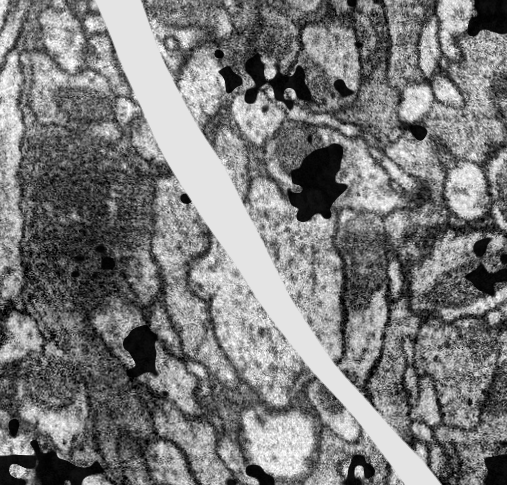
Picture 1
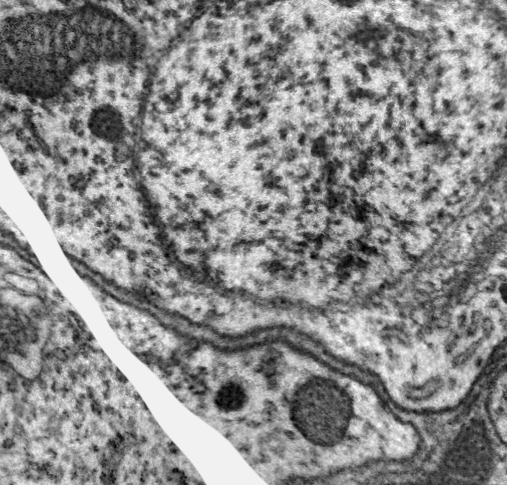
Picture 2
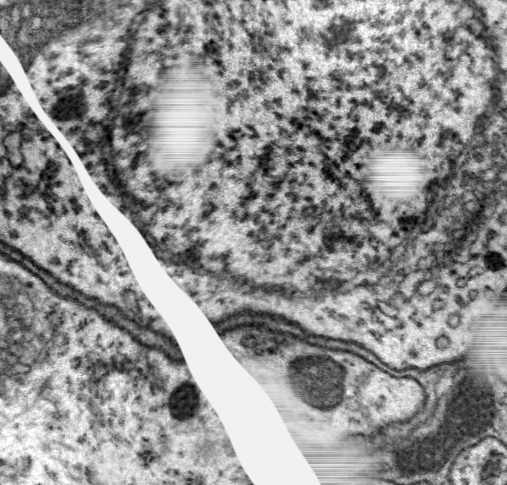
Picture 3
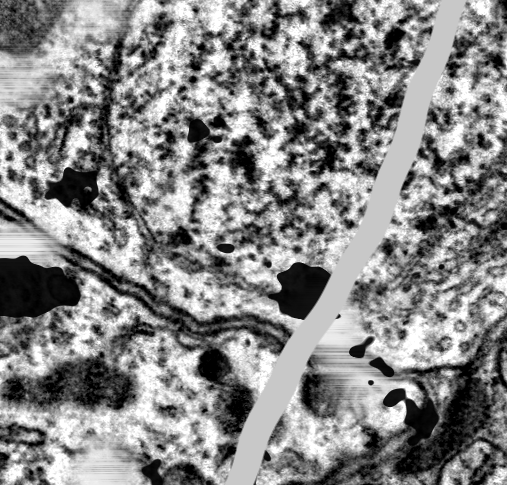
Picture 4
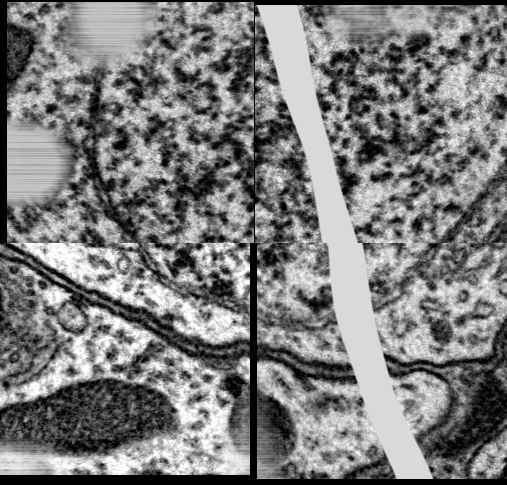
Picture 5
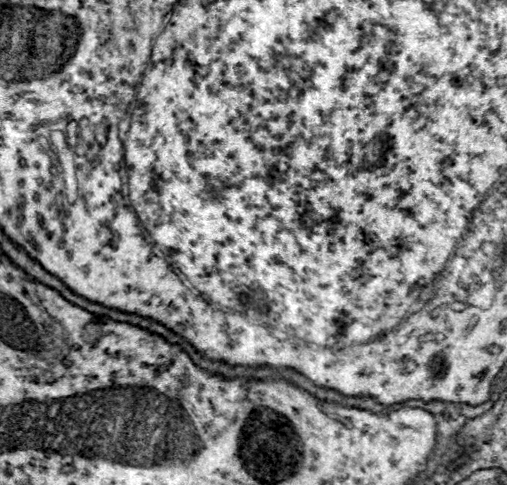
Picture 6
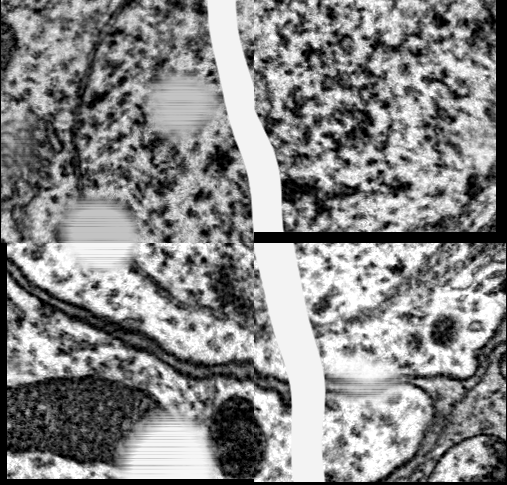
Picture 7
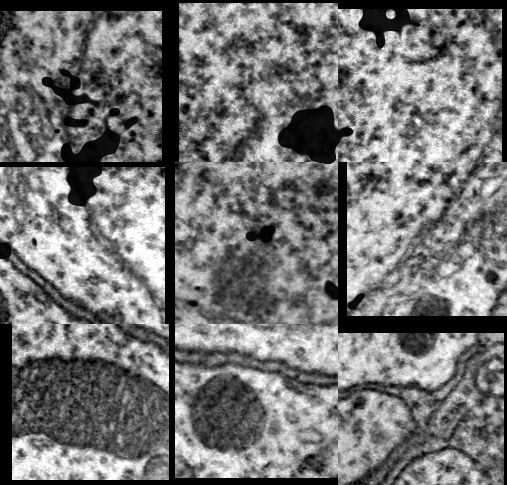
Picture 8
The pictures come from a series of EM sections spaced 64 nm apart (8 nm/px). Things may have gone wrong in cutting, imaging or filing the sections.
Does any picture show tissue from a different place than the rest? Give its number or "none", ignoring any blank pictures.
1

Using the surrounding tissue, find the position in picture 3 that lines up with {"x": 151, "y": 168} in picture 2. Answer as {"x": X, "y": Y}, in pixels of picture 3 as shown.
{"x": 134, "y": 145}

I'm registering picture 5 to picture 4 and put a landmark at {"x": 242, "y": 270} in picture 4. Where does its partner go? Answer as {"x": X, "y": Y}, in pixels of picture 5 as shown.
{"x": 243, "y": 289}

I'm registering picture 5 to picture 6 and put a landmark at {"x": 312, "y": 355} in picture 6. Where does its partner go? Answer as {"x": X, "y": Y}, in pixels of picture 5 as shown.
{"x": 294, "y": 340}

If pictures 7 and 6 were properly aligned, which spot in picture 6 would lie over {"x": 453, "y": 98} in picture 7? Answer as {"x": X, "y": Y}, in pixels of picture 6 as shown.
{"x": 478, "y": 125}

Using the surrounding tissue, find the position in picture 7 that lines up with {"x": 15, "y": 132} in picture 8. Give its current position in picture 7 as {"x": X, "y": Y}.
{"x": 22, "y": 149}

